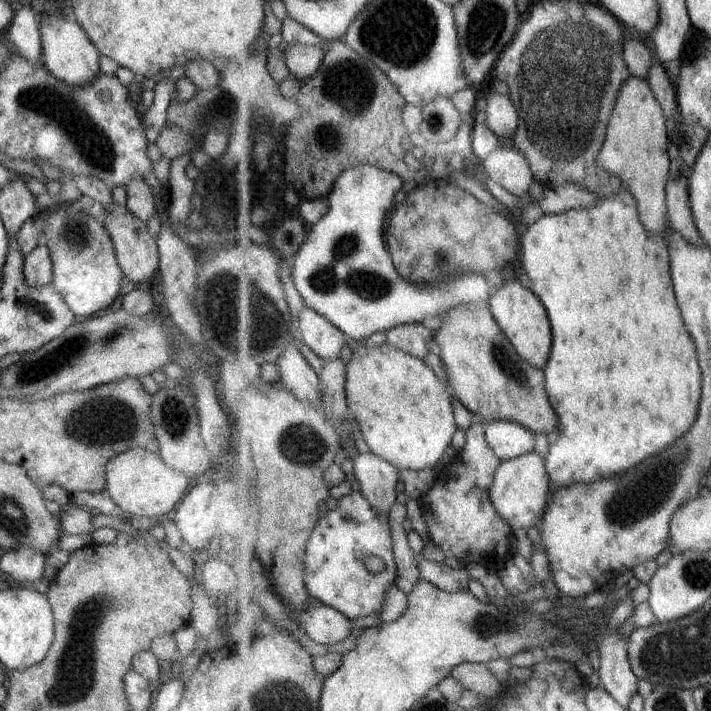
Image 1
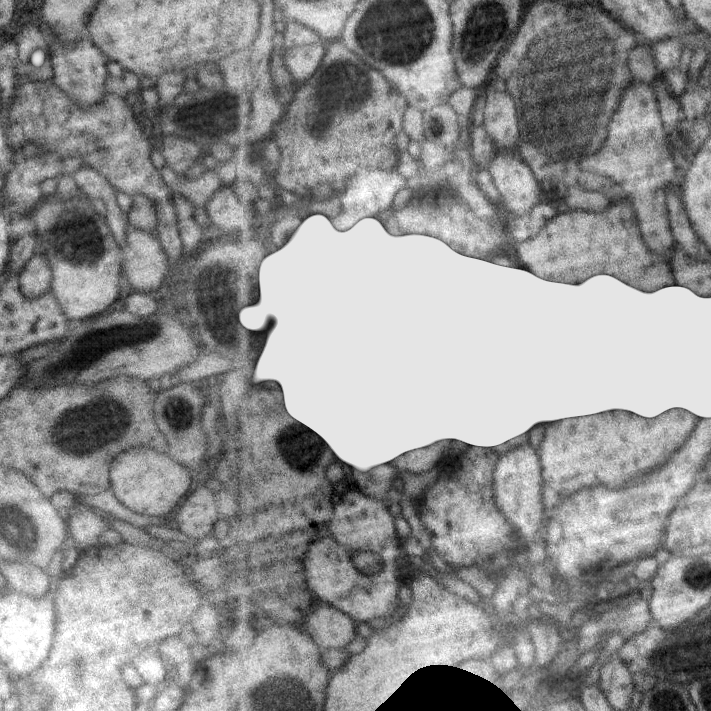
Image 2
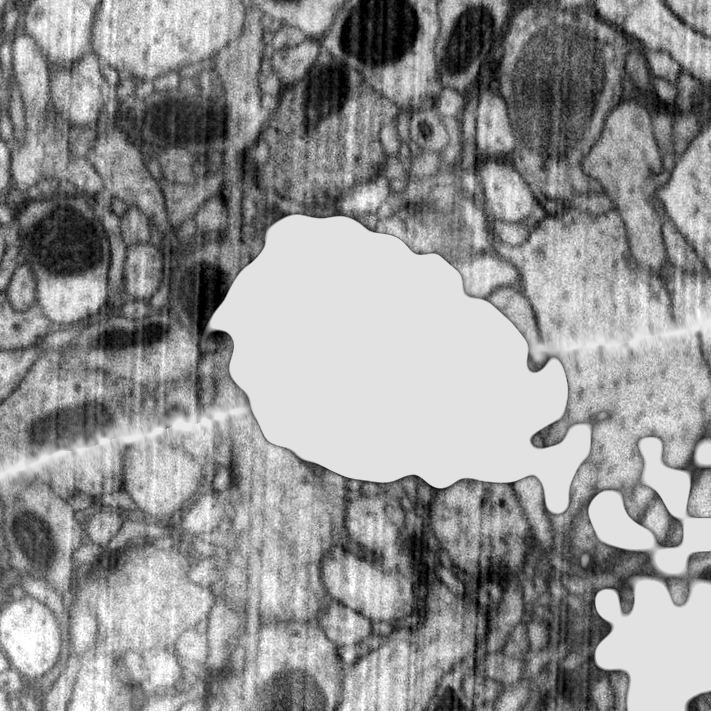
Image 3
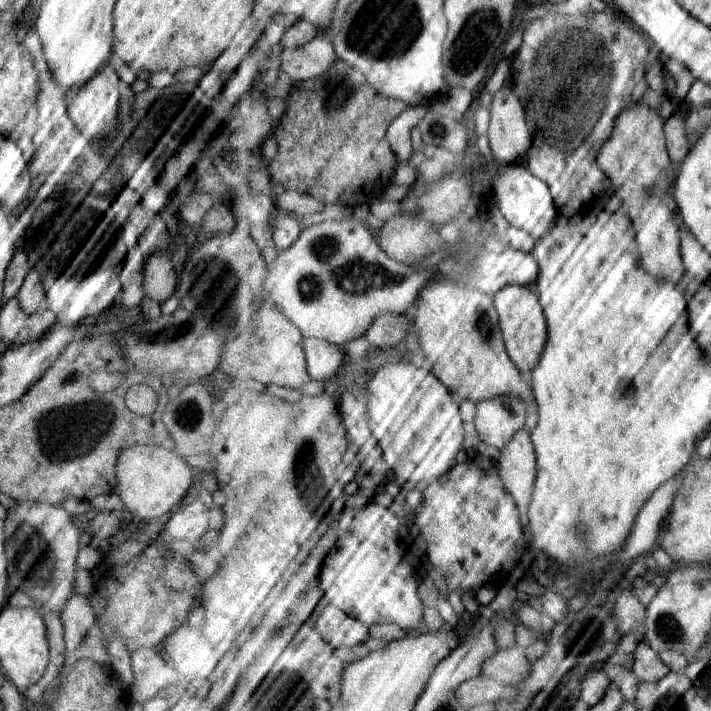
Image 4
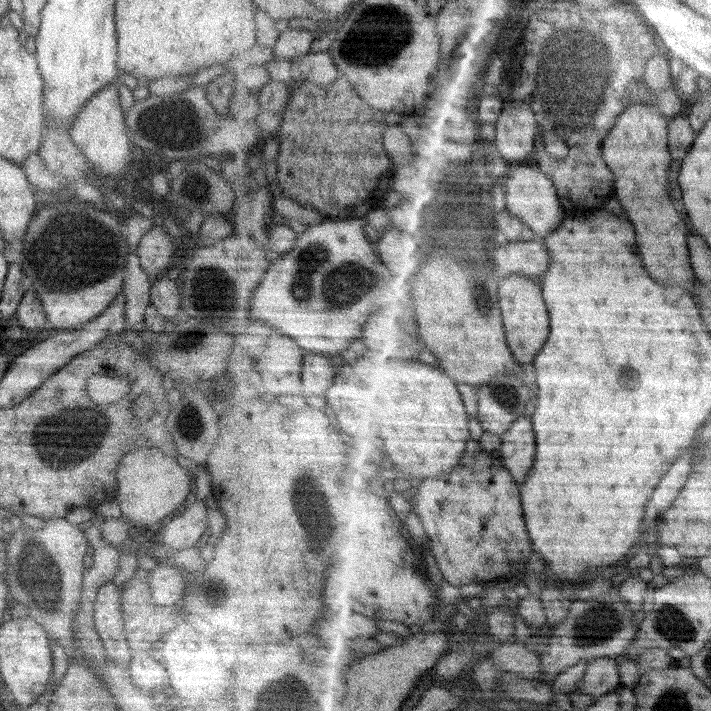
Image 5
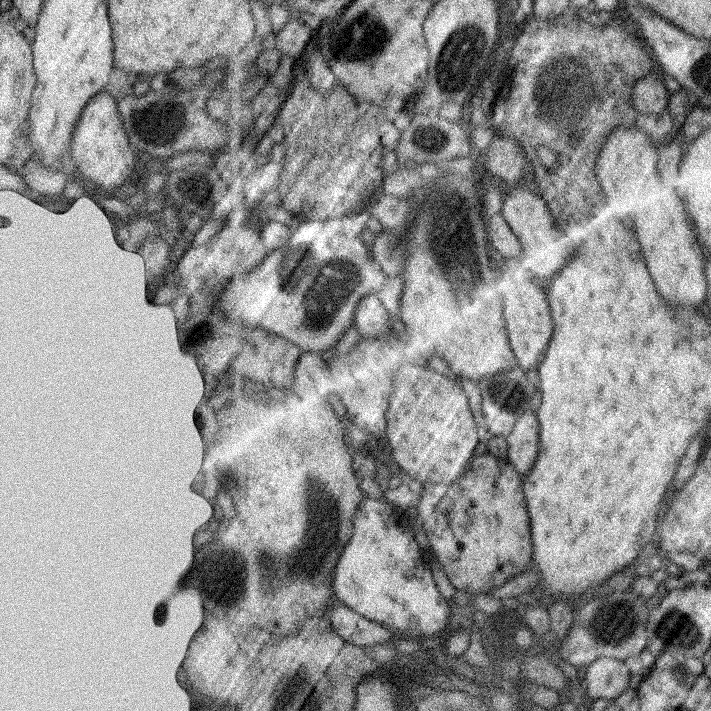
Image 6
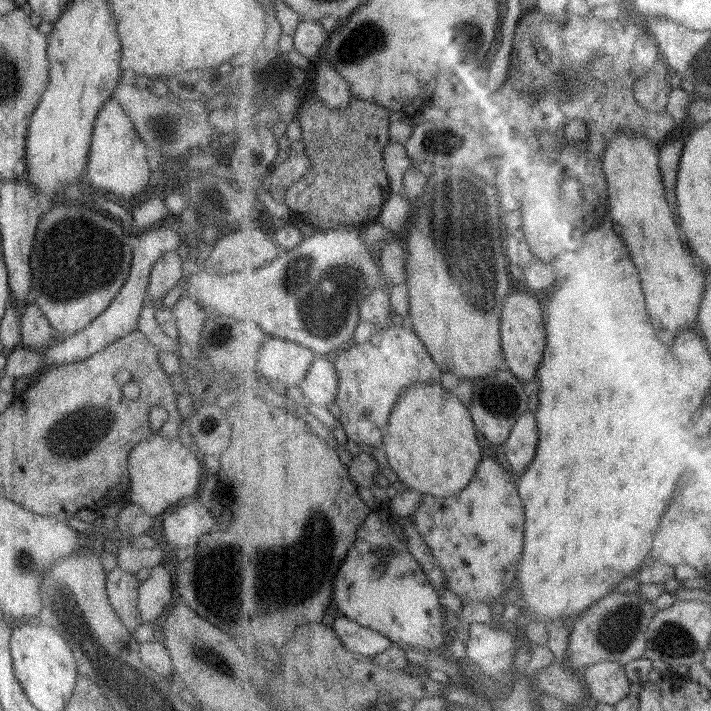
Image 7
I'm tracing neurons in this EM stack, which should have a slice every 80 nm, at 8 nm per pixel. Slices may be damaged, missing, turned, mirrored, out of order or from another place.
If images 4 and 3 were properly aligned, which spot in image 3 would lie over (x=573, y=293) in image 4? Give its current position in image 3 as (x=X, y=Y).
(x=563, y=295)

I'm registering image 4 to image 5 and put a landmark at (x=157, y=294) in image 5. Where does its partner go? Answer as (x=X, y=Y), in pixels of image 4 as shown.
(x=159, y=286)

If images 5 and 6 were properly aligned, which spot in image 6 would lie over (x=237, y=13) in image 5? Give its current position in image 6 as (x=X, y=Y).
(x=232, y=9)

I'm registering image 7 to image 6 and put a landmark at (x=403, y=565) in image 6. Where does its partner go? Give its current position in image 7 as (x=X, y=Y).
(x=400, y=574)

